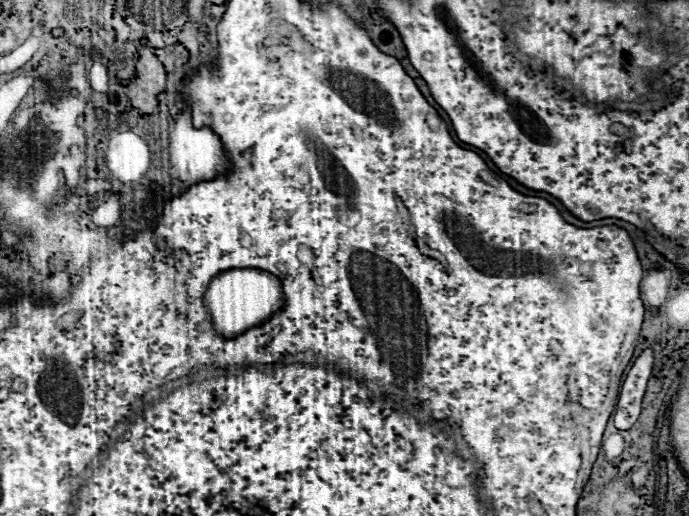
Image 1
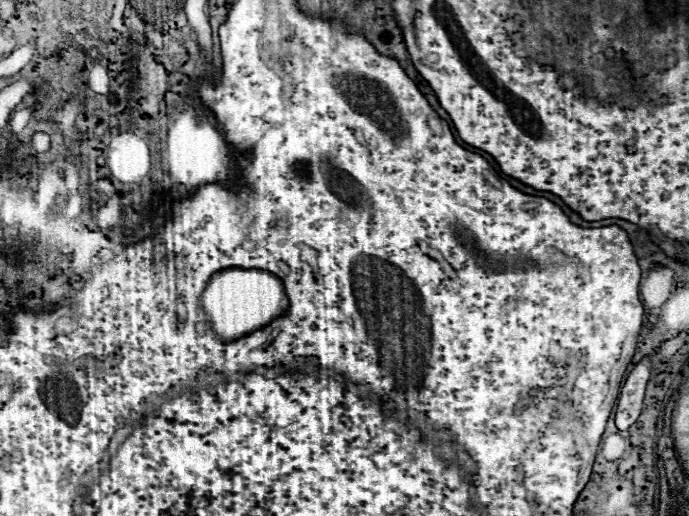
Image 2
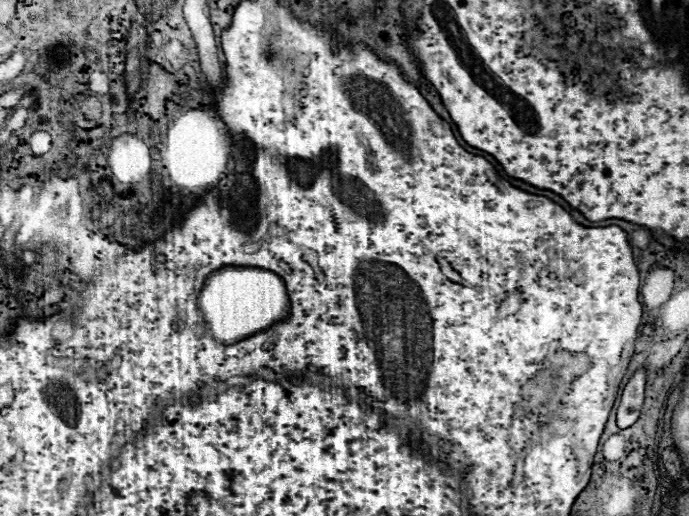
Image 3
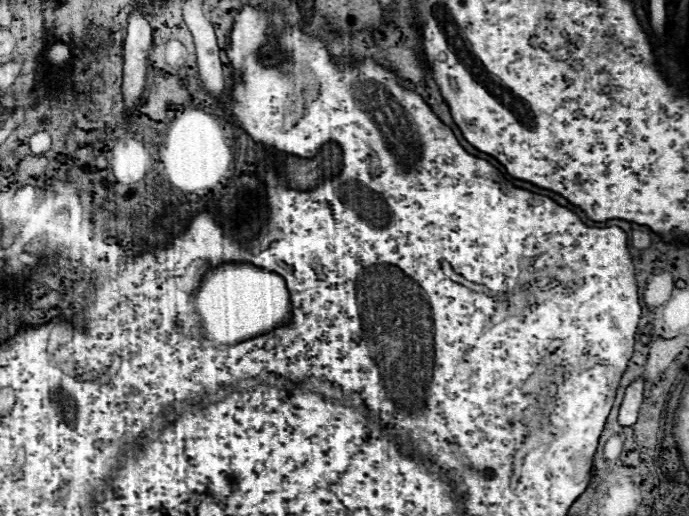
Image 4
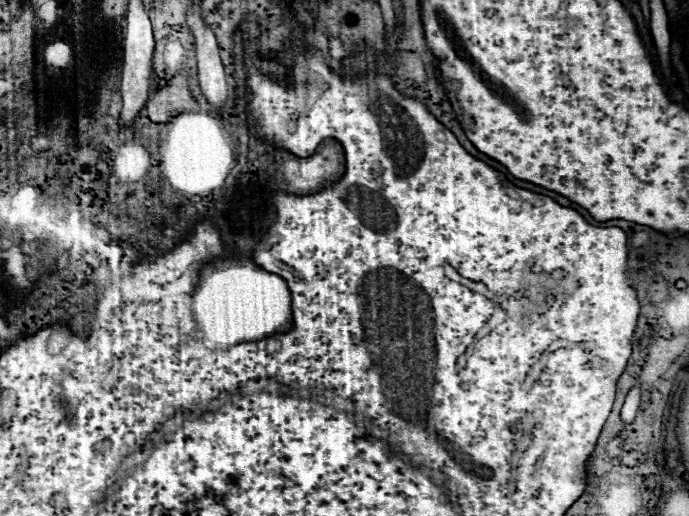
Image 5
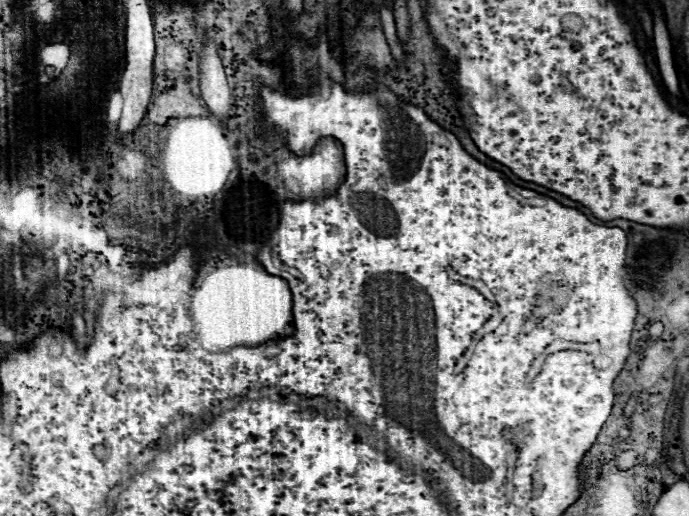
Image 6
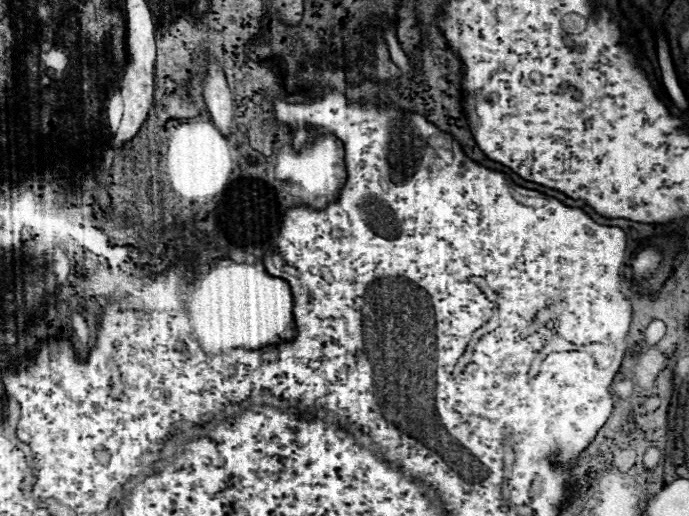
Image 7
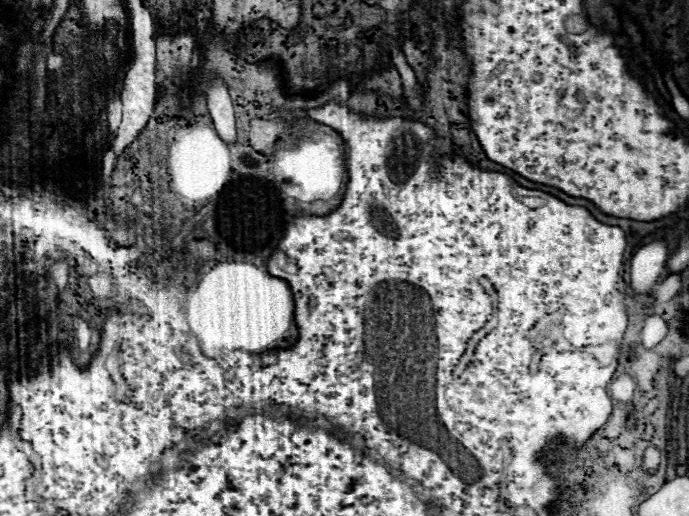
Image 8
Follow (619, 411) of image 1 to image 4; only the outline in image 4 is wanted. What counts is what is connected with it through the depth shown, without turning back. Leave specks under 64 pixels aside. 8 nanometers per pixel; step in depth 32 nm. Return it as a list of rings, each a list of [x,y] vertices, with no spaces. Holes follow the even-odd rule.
[[[638,376],[624,392],[624,400],[622,400],[622,406],[618,412],[620,426],[632,426],[636,422],[638,412],[640,412],[640,404],[644,400],[642,392],[644,392],[644,380],[642,380],[642,376]]]

